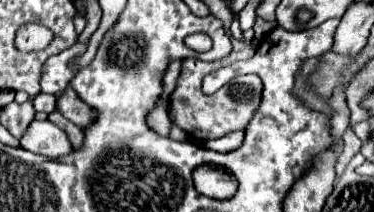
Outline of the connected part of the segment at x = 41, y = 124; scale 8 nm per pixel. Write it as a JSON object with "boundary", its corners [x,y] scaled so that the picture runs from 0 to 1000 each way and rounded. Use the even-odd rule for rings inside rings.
{"boundary":[[[88,566],[56,646],[56,693],[126,750],[158,750],[195,703],[179,627],[147,585],[131,585],[131,566]]]}

